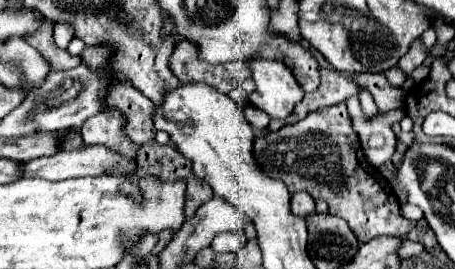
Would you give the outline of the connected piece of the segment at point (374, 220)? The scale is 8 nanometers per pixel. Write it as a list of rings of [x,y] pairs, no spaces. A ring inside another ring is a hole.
[[[345,103],[321,107],[295,125],[285,125],[275,133],[257,137],[255,159],[263,173],[281,179],[289,193],[307,191],[315,199],[325,199],[329,213],[345,219],[359,243],[381,235],[405,237],[415,227],[413,221],[401,215],[401,205],[389,183],[365,159]]]

